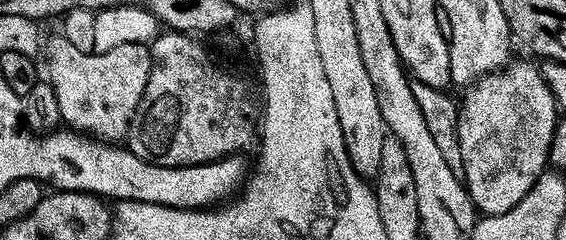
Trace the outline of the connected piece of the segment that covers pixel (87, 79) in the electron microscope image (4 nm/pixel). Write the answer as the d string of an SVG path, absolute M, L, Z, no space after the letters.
M54 33L42 42L41 57L44 57L47 67L46 80L57 95L61 120L66 126L102 142L119 143L128 136L130 121L142 99L153 67L152 48L148 44L127 42L105 51L85 52L76 48L65 35Z

